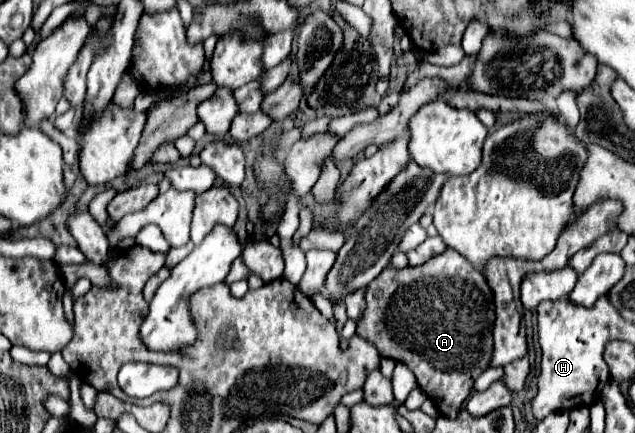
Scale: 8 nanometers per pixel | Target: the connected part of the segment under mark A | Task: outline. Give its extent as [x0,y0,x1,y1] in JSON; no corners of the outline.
[357,249,495,417]

